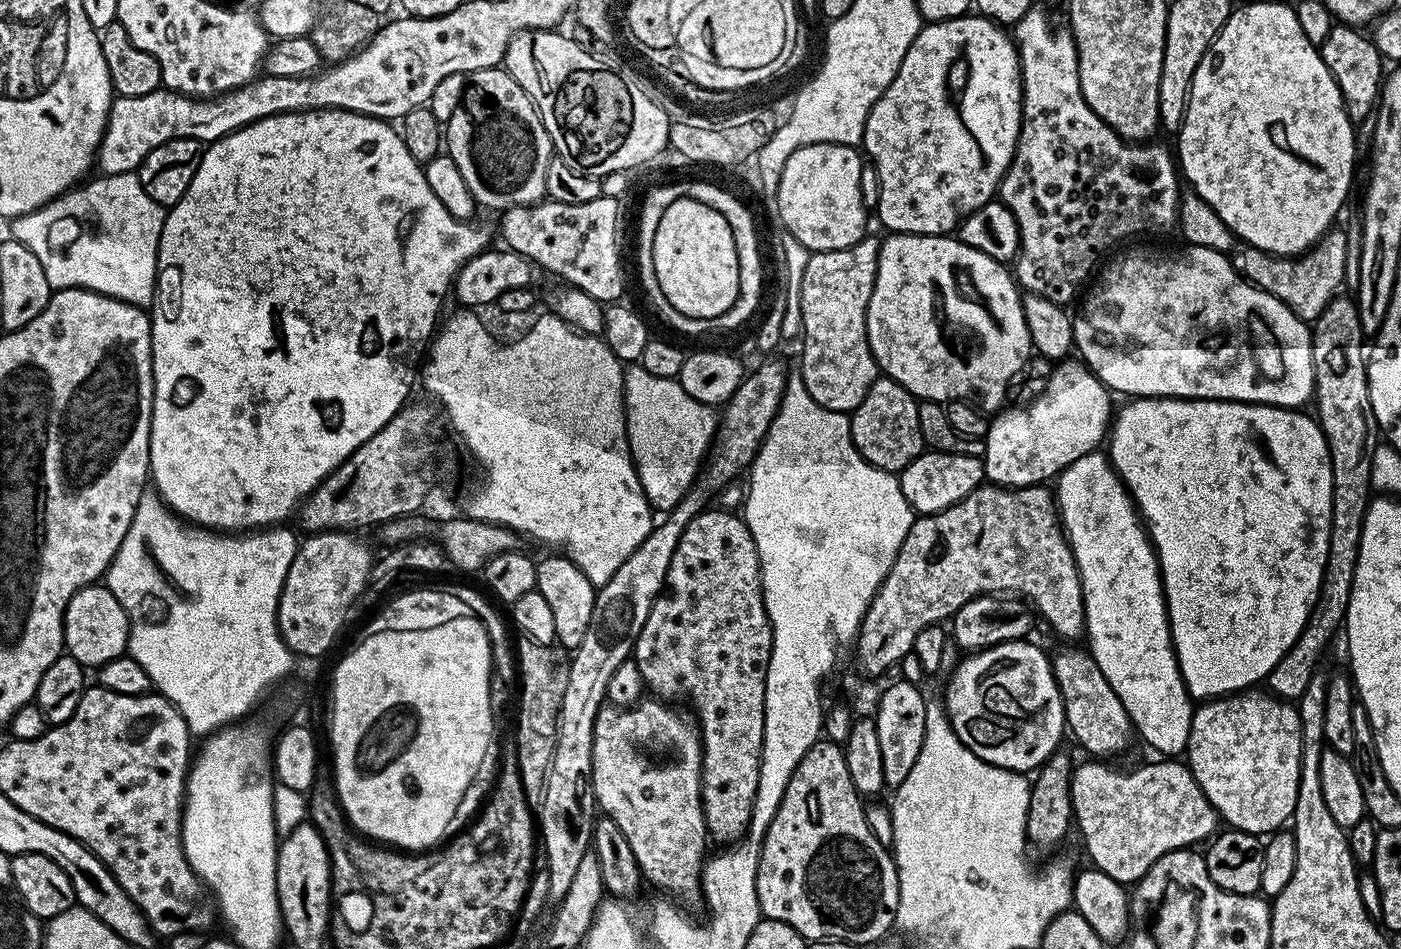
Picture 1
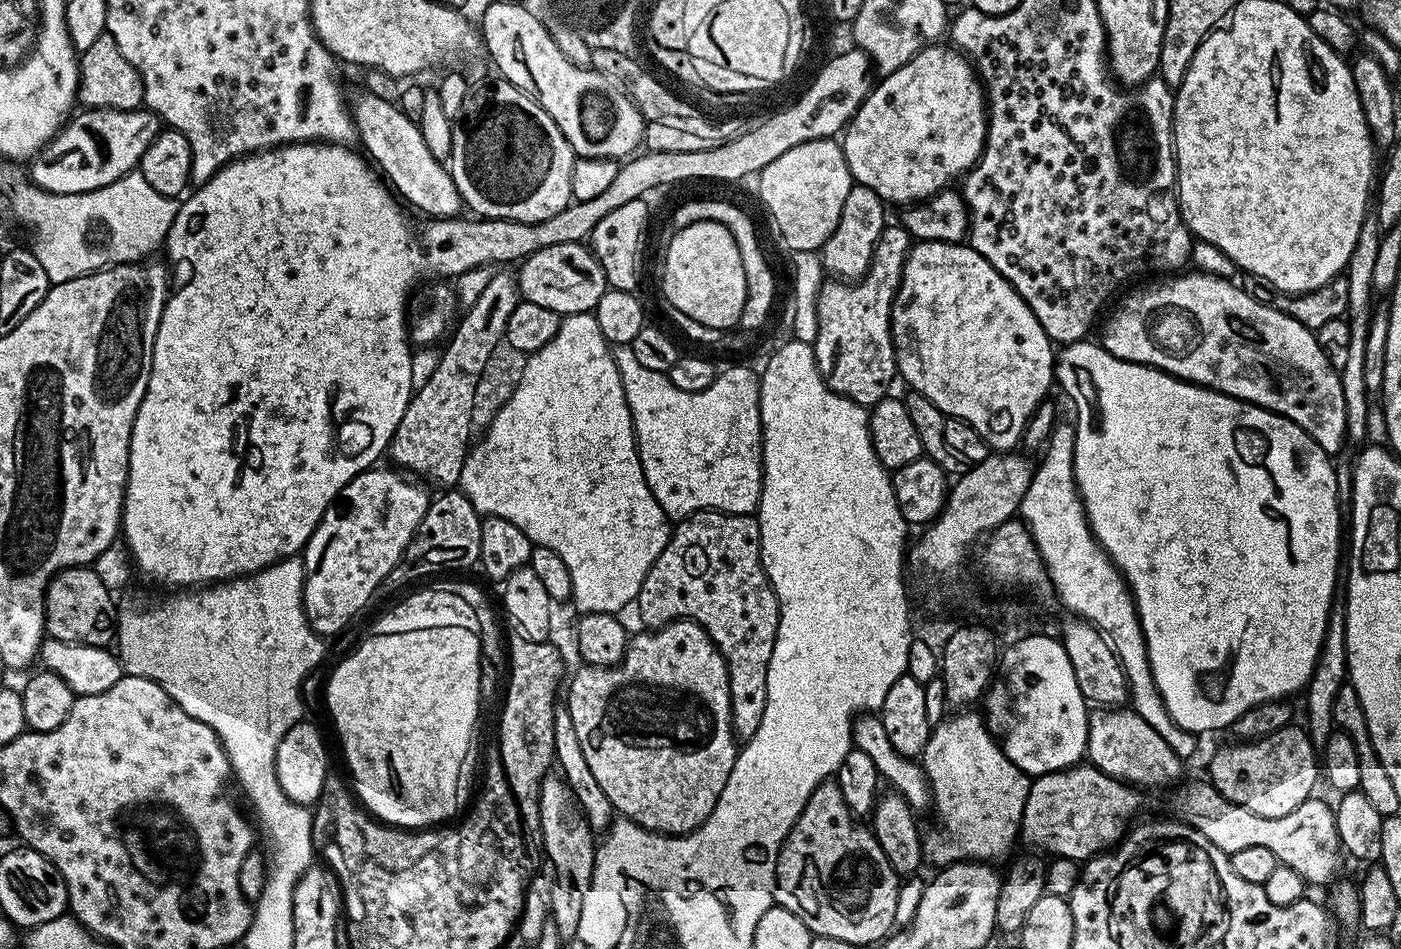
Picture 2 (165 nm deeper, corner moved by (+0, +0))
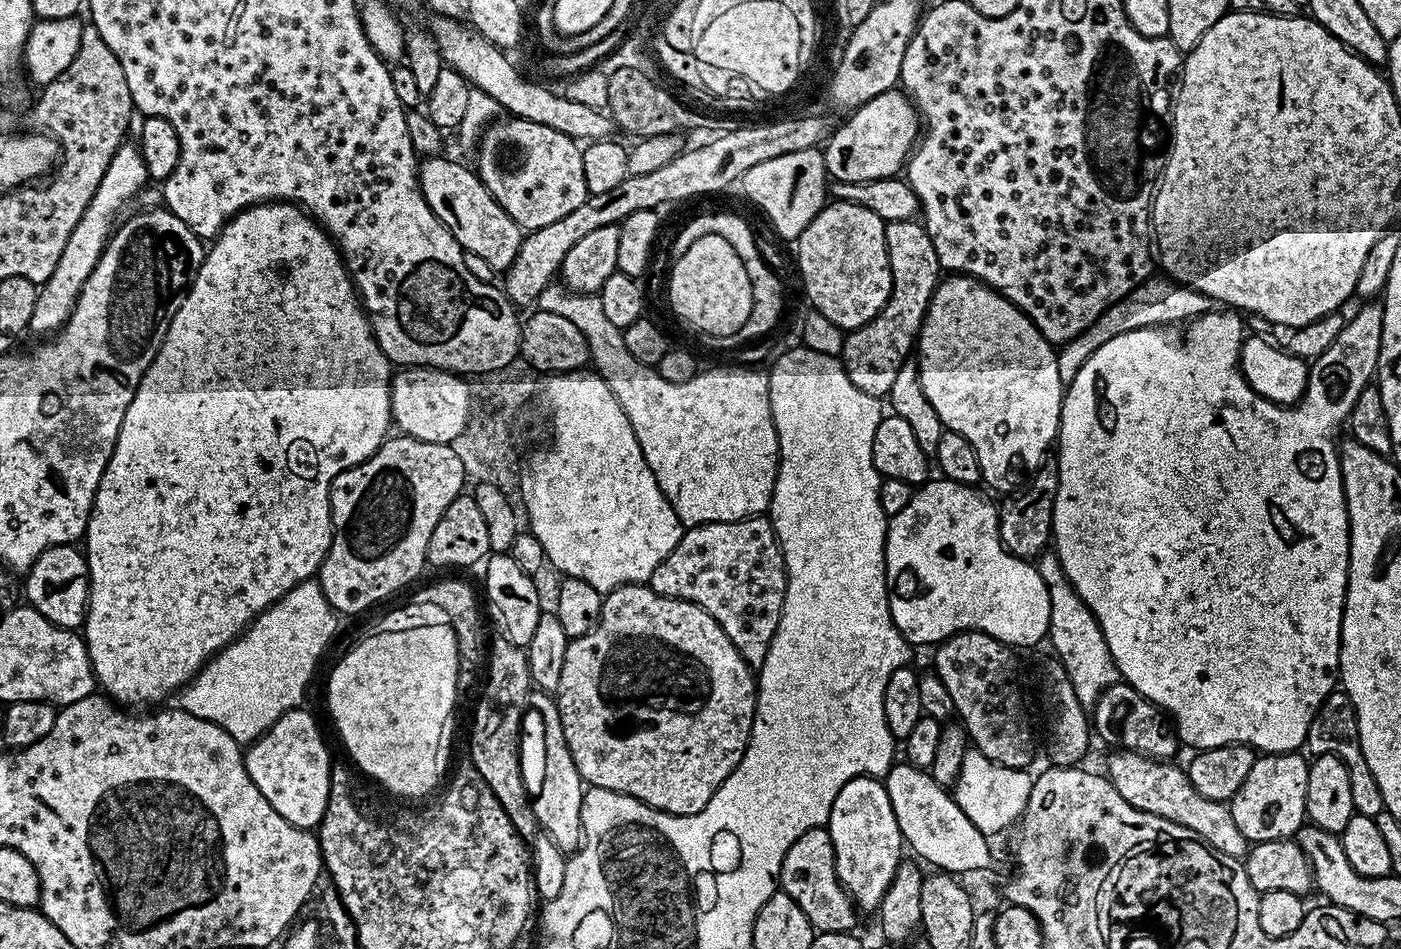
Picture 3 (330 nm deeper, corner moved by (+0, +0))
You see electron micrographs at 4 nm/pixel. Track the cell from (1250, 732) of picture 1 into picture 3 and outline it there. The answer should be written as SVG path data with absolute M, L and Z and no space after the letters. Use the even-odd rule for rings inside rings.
M1299 751L1257 755L1250 774L1246 774L1246 782L1242 782L1238 794L1232 796L1234 823L1250 842L1287 840L1304 827L1309 761L1300 755Z

